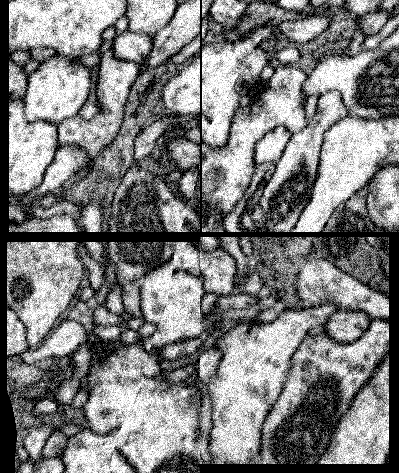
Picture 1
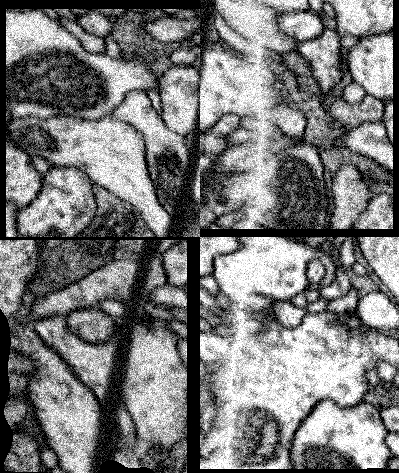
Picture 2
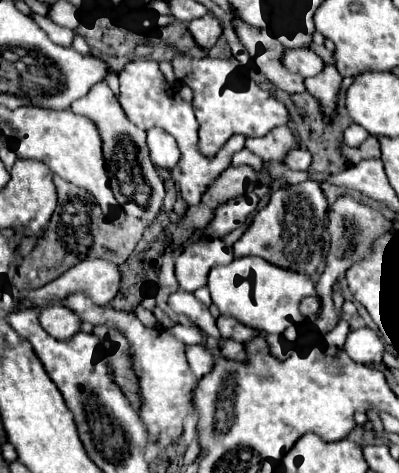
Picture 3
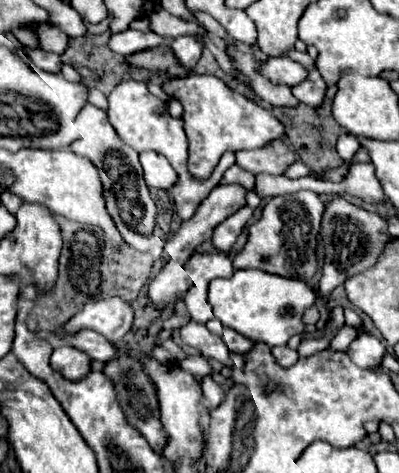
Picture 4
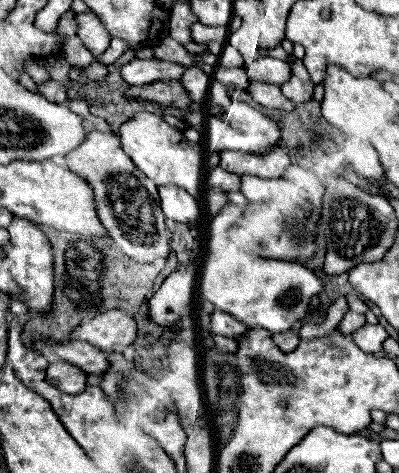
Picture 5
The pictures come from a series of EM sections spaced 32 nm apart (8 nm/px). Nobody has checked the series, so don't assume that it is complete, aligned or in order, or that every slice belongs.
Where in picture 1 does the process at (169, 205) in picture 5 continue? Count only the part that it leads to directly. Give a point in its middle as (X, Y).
(268, 149)

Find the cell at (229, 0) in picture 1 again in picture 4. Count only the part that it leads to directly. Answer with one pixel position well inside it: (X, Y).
(188, 49)

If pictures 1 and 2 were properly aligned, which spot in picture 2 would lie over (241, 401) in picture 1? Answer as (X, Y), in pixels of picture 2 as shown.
(157, 393)

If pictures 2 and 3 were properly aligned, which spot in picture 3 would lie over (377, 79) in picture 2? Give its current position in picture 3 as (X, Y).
(376, 119)

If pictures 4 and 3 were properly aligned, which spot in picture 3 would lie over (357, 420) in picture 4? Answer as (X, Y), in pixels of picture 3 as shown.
(350, 413)

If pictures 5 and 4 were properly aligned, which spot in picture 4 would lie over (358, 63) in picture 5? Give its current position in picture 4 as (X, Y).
(369, 63)

